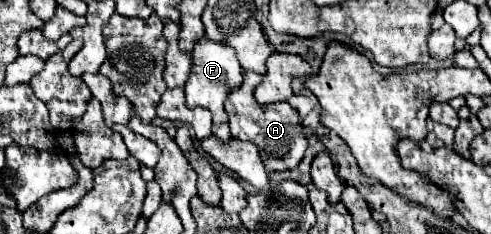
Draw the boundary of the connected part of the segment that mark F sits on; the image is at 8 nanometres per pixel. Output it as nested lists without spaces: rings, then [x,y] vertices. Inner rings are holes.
[[[206,35],[202,39],[198,39],[198,43],[194,45],[192,51],[192,71],[190,71],[190,79],[186,81],[184,89],[186,89],[186,103],[188,107],[206,107],[212,111],[212,135],[216,135],[222,141],[228,141],[230,135],[230,127],[228,127],[228,115],[224,111],[224,99],[228,97],[228,93],[234,87],[242,85],[242,67],[234,55],[232,47],[226,47],[222,43],[214,43],[212,39],[206,39]]]

